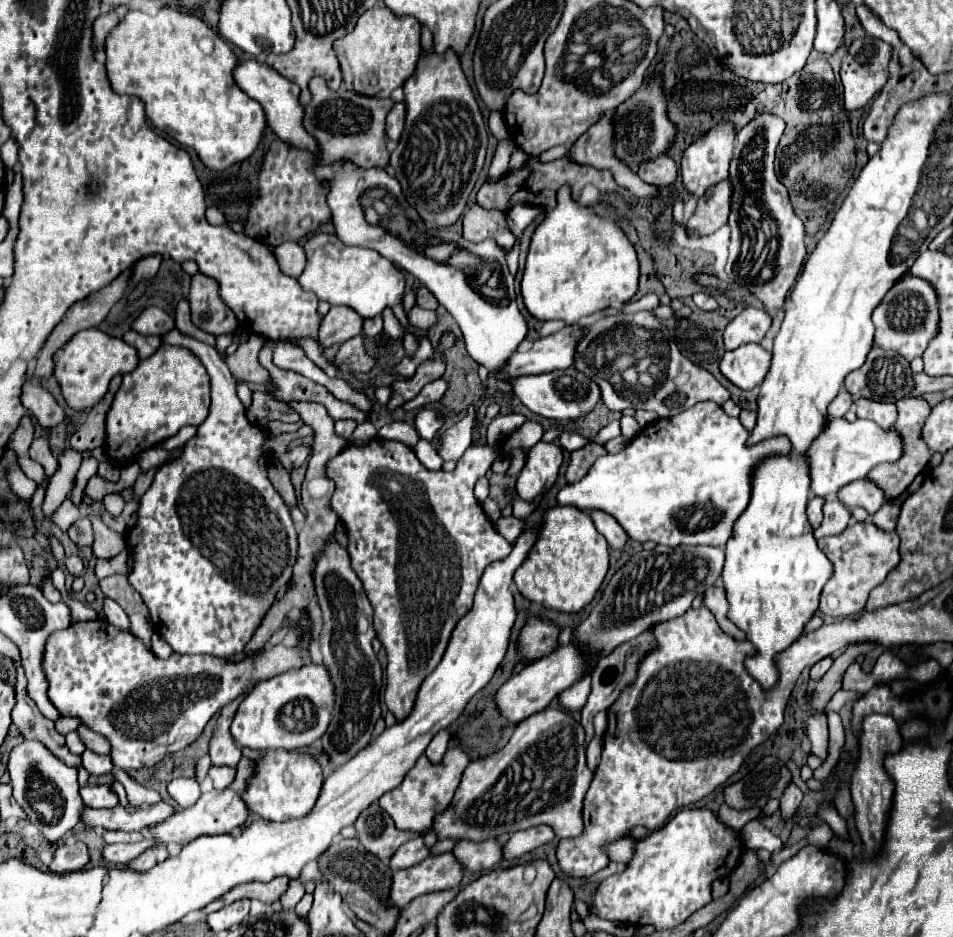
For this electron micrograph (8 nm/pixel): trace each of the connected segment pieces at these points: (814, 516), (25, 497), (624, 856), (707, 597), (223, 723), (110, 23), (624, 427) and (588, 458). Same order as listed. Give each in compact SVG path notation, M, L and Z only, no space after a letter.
M811 497L809 499L807 517L809 517L809 523L811 523L813 529L817 529L823 521L823 505L825 505L825 499L821 499L821 497Z
M11 465L11 467L9 467L9 471L7 471L7 481L11 483L13 493L15 493L21 501L29 501L29 499L33 497L35 489L37 489L37 485L23 475L23 471L19 469L19 465Z
M625 837L625 839L615 841L615 843L607 849L609 859L611 859L611 861L629 863L629 861L633 859L633 853L635 853L635 843L637 843L637 839L633 839L633 837Z
M709 587L705 593L703 593L703 605L715 615L719 627L723 629L723 633L727 633L729 637L733 637L735 641L747 641L745 633L737 631L737 625L733 625L727 617L727 611L729 611L729 605L727 605L727 599L725 599L725 589L723 587Z
M245 693L221 709L217 723L215 723L215 729L213 729L213 735L211 735L211 741L209 741L209 745L213 745L213 759L219 767L221 765L237 767L237 763L241 759L241 749L235 745L235 741L229 733L229 725L233 721L233 715L235 715L241 699L245 699Z
M115 13L101 15L97 21L93 21L93 47L95 47L95 51L105 49L105 39L117 23L119 23L119 17Z
M621 417L621 435L625 439L633 439L639 431L641 431L641 427L633 417Z
M591 443L591 445L585 445L583 449L577 449L571 453L571 459L569 459L569 467L565 471L565 479L567 483L575 483L579 481L587 471L589 467L601 457L605 455L607 449L605 445L597 445L597 443Z

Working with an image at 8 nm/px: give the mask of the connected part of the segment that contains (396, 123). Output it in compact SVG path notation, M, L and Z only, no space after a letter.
M395 103L395 107L387 115L387 137L391 141L397 141L401 137L403 125L405 125L405 103Z

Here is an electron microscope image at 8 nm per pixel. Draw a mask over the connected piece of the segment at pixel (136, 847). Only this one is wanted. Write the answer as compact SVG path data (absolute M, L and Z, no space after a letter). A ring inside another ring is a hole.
M145 839L141 843L129 843L129 845L107 845L103 849L103 857L105 861L111 861L115 865L127 865L131 859L139 857L141 853L145 853L145 849L151 849L153 845L157 845L153 839Z

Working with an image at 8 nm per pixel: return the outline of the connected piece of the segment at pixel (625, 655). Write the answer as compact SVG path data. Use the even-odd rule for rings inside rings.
M647 629L645 633L641 633L641 637L635 637L633 641L627 641L623 645L619 645L617 649L613 649L609 655L605 655L595 671L593 671L593 677L591 677L591 693L587 697L587 703L585 707L581 709L581 725L585 727L585 733L587 733L587 741L591 741L593 737L593 717L595 713L599 711L607 711L609 705L613 705L613 701L617 701L617 697L621 695L621 691L625 691L633 681L635 681L635 675L637 675L637 665L641 663L641 657L645 657L647 653L651 653L651 649L655 647L655 637L653 637L653 631Z

